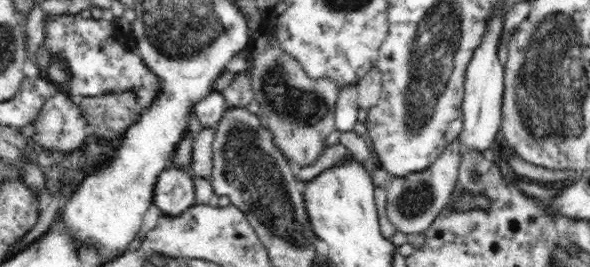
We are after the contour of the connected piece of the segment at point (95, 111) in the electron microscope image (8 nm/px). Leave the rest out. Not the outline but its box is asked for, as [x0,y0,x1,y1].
[76,91,142,144]

